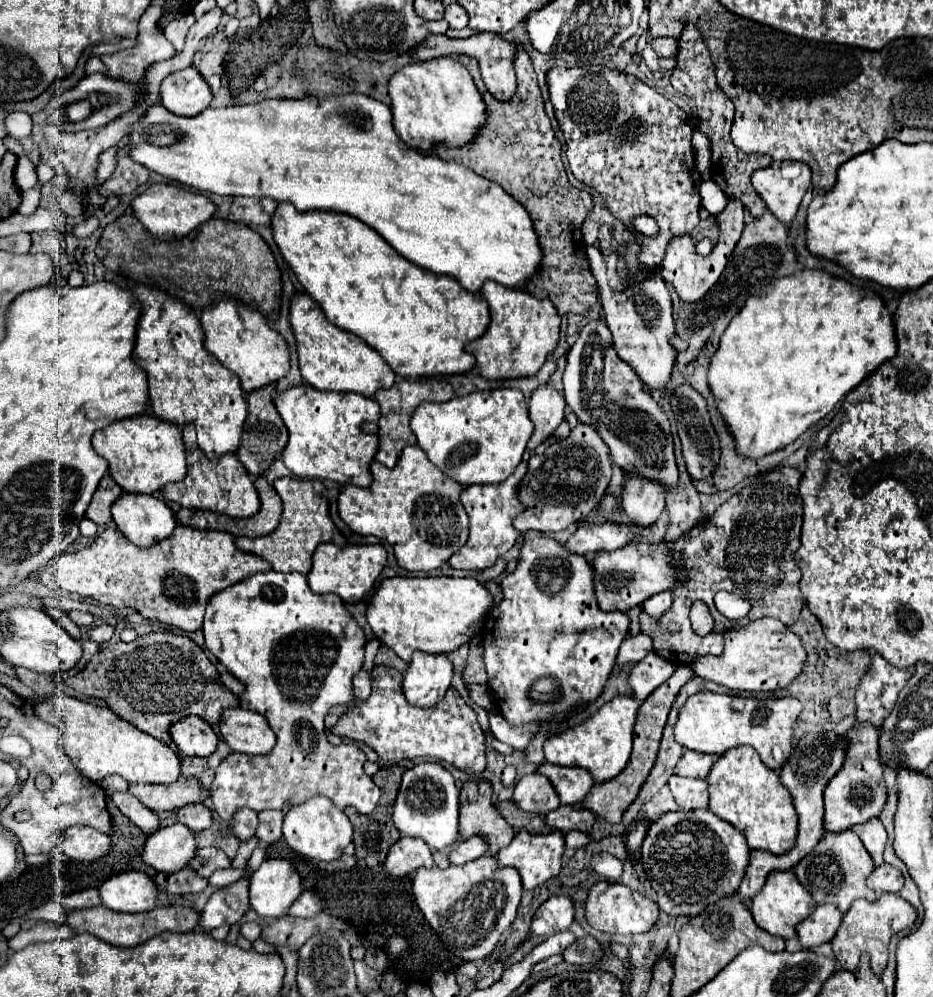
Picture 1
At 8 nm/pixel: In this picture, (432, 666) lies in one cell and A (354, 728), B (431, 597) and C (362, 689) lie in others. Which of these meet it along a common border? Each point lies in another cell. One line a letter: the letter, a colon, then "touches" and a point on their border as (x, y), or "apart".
A: touches (415, 705)
B: touches (426, 653)
C: apart

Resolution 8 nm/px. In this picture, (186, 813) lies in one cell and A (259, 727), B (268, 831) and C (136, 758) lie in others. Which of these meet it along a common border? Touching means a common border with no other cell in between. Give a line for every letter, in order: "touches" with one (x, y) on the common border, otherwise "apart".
A: apart
B: apart
C: apart

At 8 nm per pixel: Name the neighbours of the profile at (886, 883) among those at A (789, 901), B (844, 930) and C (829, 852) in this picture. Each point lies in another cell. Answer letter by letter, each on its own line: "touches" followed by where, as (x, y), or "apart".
A: apart
B: touches (887, 892)
C: touches (867, 885)

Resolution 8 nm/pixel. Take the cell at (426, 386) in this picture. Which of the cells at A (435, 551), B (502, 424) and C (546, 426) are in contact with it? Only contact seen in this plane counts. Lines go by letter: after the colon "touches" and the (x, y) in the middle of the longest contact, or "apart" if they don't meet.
A: touches (398, 458)
B: touches (416, 409)
C: apart

